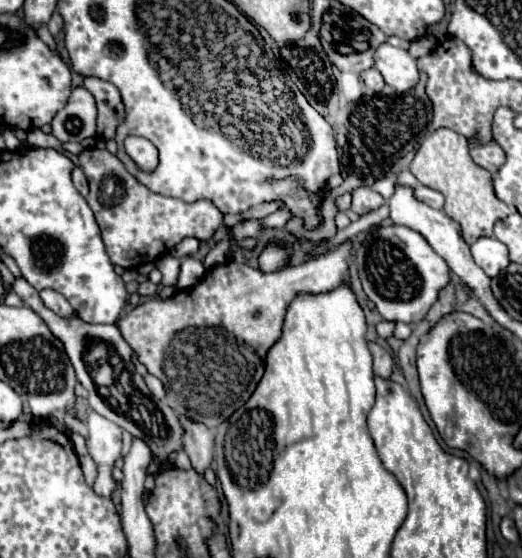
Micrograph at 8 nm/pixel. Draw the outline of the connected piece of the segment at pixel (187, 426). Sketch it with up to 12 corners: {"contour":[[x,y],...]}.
{"contour":[[180,418],[184,452],[204,476],[214,456],[214,434],[204,424]]}

